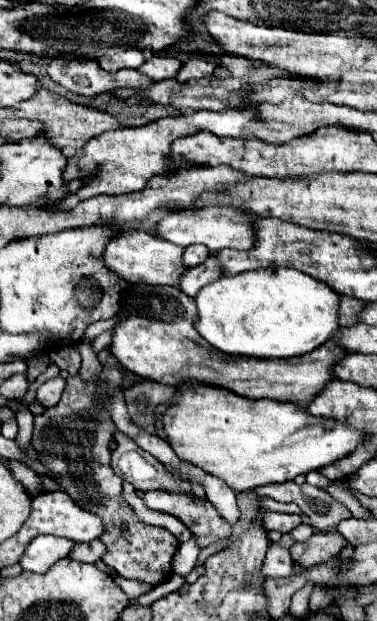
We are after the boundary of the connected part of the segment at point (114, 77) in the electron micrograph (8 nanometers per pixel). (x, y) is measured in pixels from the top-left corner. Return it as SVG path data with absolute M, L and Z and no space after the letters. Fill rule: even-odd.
M55 60L49 62L47 72L55 82L81 96L97 96L101 92L115 92L119 88L147 90L155 84L155 80L141 74L139 70L107 72L95 60L87 62Z

